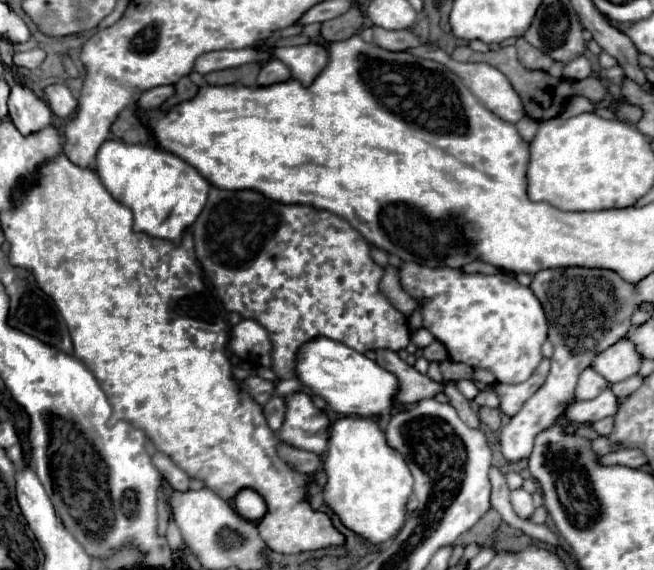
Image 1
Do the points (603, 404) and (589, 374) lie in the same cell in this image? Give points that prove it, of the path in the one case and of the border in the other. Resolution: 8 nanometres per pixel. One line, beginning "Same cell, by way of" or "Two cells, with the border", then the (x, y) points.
Two cells, with the border (575, 400), (585, 401), (595, 399), (596, 397), (598, 397), (598, 395), (602, 394), (602, 391), (605, 391), (610, 386)

